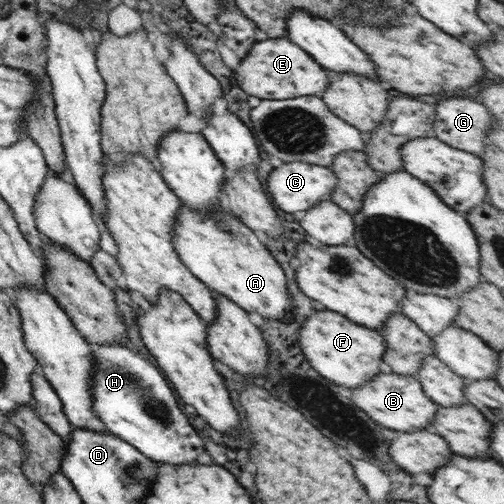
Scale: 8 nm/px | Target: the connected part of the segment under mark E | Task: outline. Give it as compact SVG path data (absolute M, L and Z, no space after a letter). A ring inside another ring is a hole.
M270 38L256 42L248 56L240 62L240 66L234 70L238 86L249 94L250 98L262 100L286 100L298 98L298 96L320 97L328 86L328 73L322 70L323 66L316 64L310 54L298 48L286 38Z

